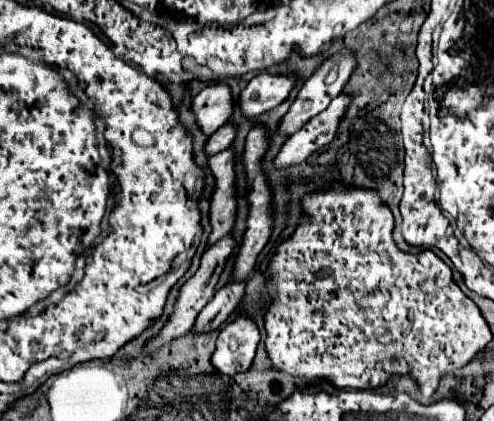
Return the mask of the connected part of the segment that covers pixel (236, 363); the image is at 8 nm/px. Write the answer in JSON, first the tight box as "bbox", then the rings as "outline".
{"bbox":[213,308,261,376],"outline":[[[241,308],[239,316],[219,332],[213,366],[217,366],[221,374],[229,376],[249,370],[255,358],[259,338],[261,334],[255,320],[251,320],[245,308]]]}

